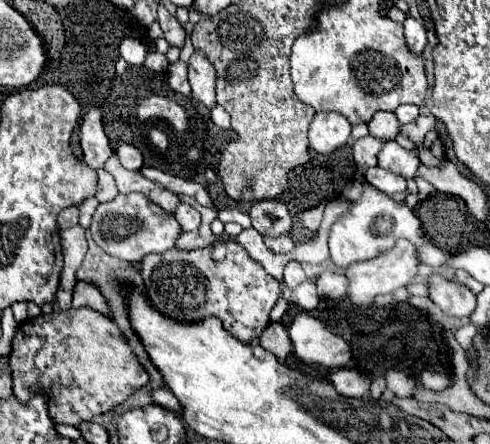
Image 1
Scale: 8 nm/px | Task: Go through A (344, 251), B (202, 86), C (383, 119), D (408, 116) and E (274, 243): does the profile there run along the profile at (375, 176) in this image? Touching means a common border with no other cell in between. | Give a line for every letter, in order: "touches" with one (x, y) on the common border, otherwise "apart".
A: touches (377, 188)
B: apart
C: apart
D: apart
E: apart

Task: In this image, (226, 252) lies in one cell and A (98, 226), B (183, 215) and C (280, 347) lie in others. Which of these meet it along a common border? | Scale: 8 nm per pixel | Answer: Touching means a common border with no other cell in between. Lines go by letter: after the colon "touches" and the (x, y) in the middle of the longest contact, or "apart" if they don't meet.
A: touches (157, 252)
B: apart
C: touches (263, 329)

